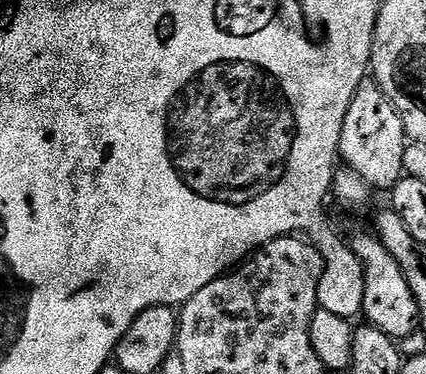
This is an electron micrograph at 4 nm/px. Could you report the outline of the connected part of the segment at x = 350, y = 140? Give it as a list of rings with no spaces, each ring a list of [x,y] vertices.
[[[362,82],[356,88],[356,96],[352,96],[352,104],[348,104],[348,116],[344,116],[344,128],[340,132],[338,153],[345,169],[360,176],[375,191],[389,192],[404,177],[407,145],[408,135],[392,100],[384,96],[377,82]]]

